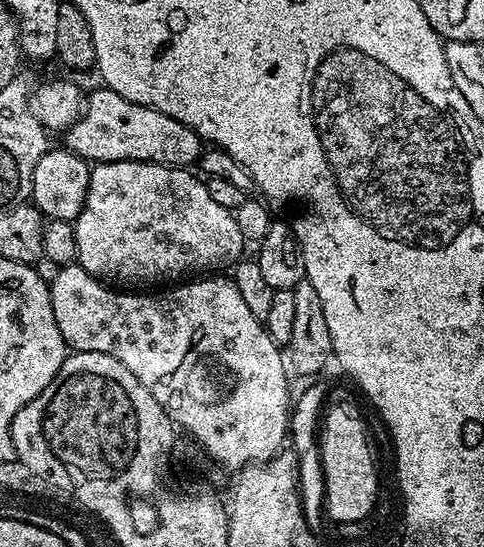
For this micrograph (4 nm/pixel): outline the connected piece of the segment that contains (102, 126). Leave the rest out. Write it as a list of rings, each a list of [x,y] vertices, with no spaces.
[[[99,88],[89,91],[81,116],[65,131],[64,146],[90,164],[100,162],[154,162],[157,166],[190,168],[202,157],[204,143],[198,134],[180,120],[164,116],[151,106],[124,100],[116,92]]]

